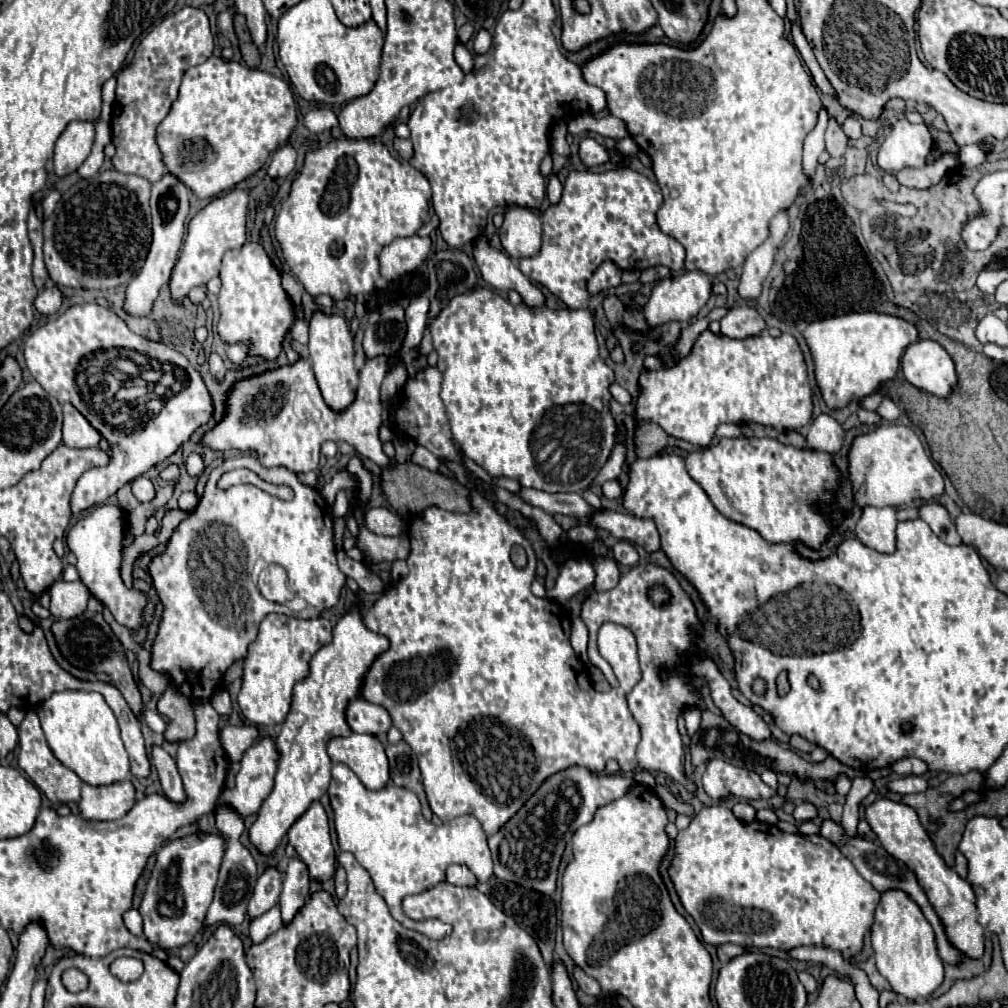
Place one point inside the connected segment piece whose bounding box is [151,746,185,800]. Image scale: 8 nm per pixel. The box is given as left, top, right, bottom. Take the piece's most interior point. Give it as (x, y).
(170, 780)

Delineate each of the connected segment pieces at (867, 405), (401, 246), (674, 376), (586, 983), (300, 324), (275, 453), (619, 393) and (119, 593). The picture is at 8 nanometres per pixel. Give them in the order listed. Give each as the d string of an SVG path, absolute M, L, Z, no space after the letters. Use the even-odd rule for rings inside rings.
M871 392L871 394L867 394L859 400L859 406L865 408L865 410L877 410L879 404L881 404L881 394L879 392Z
M421 236L397 238L381 250L379 272L385 280L395 280L401 274L413 272L417 266L421 266L429 250L431 250L429 238L421 238Z
M703 330L693 344L691 352L669 370L647 370L639 372L639 396L635 408L635 422L655 422L667 434L691 442L695 446L709 446L715 428L723 422L743 424L755 422L763 426L773 426L775 430L799 430L811 420L811 386L807 378L807 364L797 340L791 334L781 334L777 338L767 332L759 336L749 336L745 340L735 340L723 334L713 334Z
M575 968L575 974L573 974L573 976L575 976L579 988L581 988L585 994L589 994L589 996L599 996L599 994L601 994L601 986L599 986L599 982L597 982L595 978L587 976L581 968Z
M297 320L297 322L293 324L293 328L291 328L291 334L293 334L293 338L295 338L297 342L307 344L307 322L305 322L305 320Z
M381 354L375 358L367 358L363 368L359 370L359 388L355 400L339 412L325 404L313 368L305 358L299 358L295 364L279 366L273 370L265 370L263 374L239 380L229 390L223 420L207 430L201 436L199 444L215 452L255 452L261 466L285 466L287 470L299 474L317 470L323 442L345 440L355 446L361 456L373 460L377 466L387 466L393 460L383 454L381 440L377 436L381 426L379 386L383 382L385 368L389 368L387 356Z
M613 382L613 384L609 386L609 390L611 390L611 396L613 396L619 404L629 404L629 402L631 402L631 394L629 394L627 390L623 390L617 382Z
M101 504L91 508L69 532L69 550L77 556L77 570L81 582L89 588L89 592L103 602L115 620L129 630L135 630L141 622L141 610L145 606L145 594L139 590L129 590L123 586L123 580L119 576L121 566L121 538L125 530L125 518L123 510L115 504Z

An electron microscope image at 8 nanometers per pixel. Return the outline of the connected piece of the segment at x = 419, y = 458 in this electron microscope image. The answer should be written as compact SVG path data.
M417 446L417 448L415 448L415 452L411 454L411 460L417 462L419 466L431 470L431 472L435 472L435 470L439 468L439 460L437 460L427 448L423 448L423 446Z

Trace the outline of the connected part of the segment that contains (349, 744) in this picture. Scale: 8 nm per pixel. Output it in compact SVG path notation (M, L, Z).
M351 734L347 738L333 738L327 744L327 752L333 762L349 766L363 782L363 786L369 790L379 790L389 782L389 764L385 756L385 748L379 742L379 738L373 734Z

